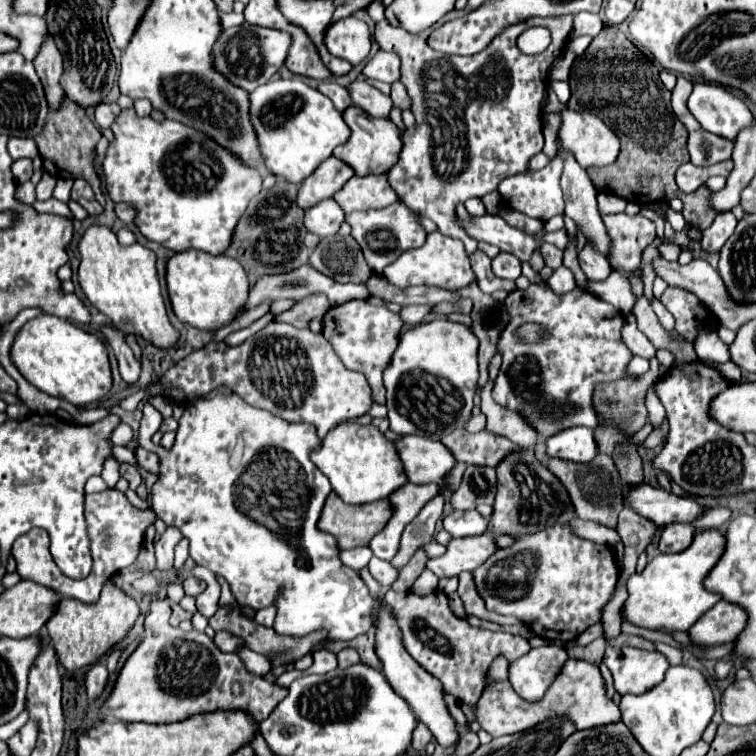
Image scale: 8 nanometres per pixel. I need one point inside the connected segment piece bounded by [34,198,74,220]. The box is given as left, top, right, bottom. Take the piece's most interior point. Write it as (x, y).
(52, 206)

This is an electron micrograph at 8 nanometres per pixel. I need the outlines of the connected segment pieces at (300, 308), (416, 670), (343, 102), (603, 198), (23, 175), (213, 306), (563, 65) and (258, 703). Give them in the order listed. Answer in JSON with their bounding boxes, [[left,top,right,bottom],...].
[[276,294,330,328],[374,606,458,746],[318,82,350,110],[597,192,628,216],[12,158,32,182],[168,250,248,332],[550,50,576,80],[100,598,288,724]]

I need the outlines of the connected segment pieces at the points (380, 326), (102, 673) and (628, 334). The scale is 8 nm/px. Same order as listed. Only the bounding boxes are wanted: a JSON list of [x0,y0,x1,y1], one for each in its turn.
[[322,300,404,404],[84,662,108,700],[624,314,656,360]]

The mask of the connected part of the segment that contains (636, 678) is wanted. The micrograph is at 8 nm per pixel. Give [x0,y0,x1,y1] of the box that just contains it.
[604,648,668,694]

